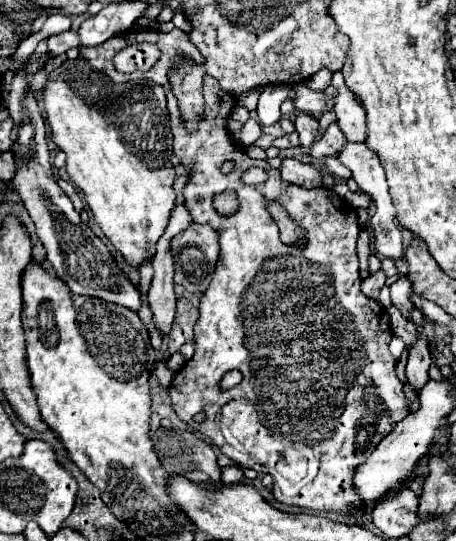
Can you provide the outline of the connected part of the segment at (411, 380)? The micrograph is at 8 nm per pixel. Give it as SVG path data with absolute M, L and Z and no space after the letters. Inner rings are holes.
M416 340L414 346L410 348L410 356L408 356L408 364L406 364L406 376L408 376L408 386L412 388L412 398L416 400L418 394L416 390L420 390L428 380L428 370L430 370L432 358L428 352L428 342L426 340Z

